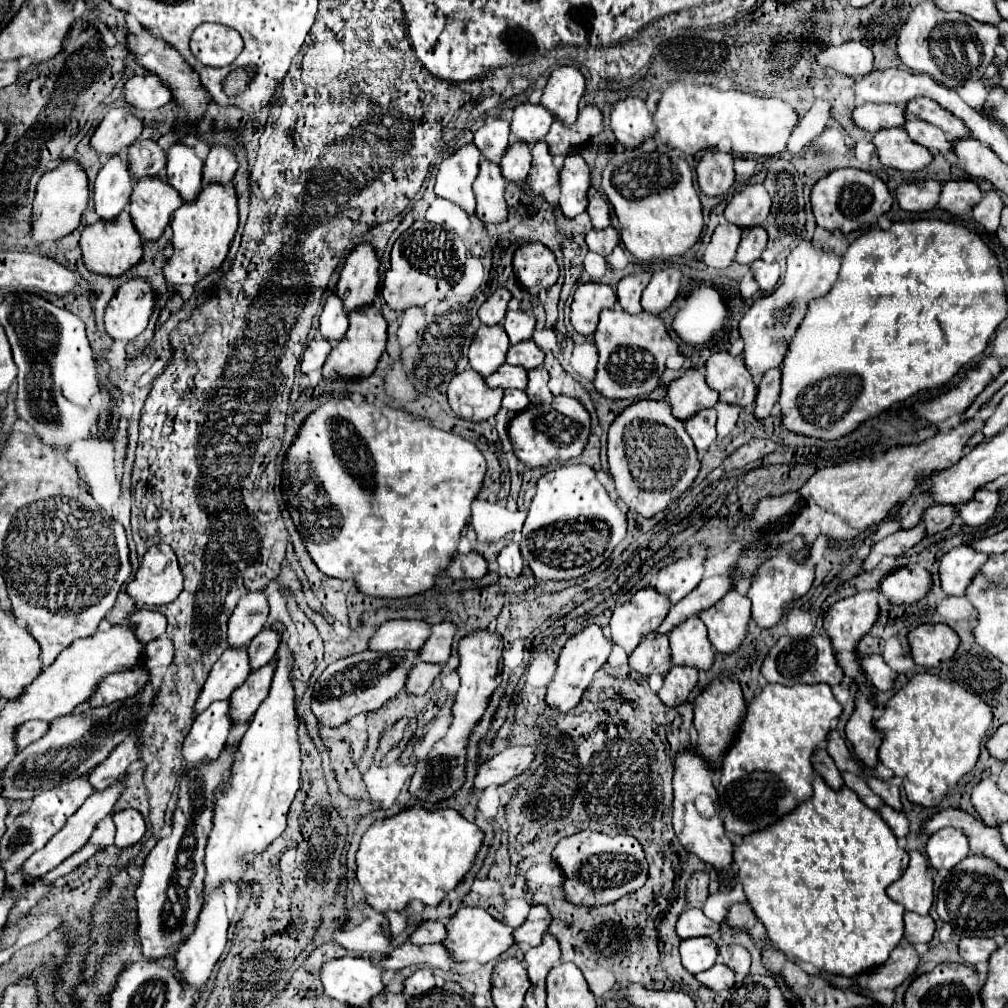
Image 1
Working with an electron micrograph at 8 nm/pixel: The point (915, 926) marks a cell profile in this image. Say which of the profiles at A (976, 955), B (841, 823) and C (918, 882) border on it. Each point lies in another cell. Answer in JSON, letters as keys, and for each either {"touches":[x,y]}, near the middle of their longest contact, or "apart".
{"A":"apart","B":{"touches":[904,924]},"C":{"touches":[916,912]}}

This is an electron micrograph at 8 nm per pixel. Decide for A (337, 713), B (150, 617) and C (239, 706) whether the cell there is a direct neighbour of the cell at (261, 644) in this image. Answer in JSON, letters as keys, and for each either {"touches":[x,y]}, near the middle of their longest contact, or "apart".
{"A":"apart","B":"apart","C":{"touches":[262,666]}}

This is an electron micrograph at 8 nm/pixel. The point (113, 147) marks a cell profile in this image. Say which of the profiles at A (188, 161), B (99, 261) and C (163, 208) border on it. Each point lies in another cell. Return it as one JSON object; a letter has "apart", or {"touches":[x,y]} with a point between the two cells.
{"A":"apart","B":"apart","C":"apart"}

